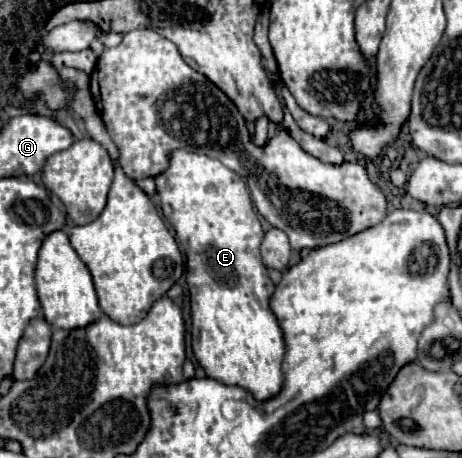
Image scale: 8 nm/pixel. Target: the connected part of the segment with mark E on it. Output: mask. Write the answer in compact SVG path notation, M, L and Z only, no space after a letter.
M176 149L170 155L168 169L154 181L164 219L174 227L176 237L186 253L186 283L192 311L192 351L198 363L204 367L208 377L214 377L224 385L240 385L252 391L252 395L256 395L260 401L276 395L284 381L282 359L286 347L284 335L268 305L274 285L260 259L264 231L254 215L250 191L244 179L232 169L224 167L218 159Z

